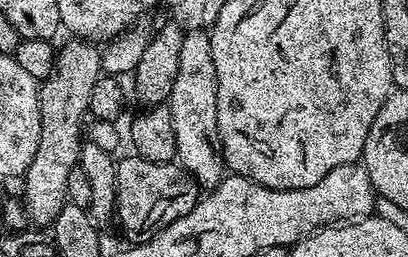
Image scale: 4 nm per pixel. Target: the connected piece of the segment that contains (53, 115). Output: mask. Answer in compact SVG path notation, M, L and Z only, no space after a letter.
M76 37L66 40L56 52L53 74L39 87L39 149L35 149L35 158L23 176L24 210L28 215L28 222L38 228L48 228L53 224L67 202L67 177L71 169L79 166L83 132L86 130L89 115L91 88L103 75L102 48L96 42Z

